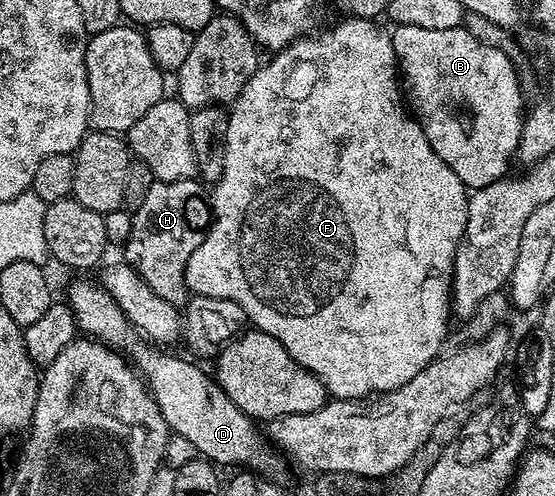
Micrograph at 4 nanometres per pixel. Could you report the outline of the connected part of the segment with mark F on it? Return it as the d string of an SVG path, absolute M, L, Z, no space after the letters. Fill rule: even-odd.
M346 17L341 21L343 23L338 23L335 27L328 28L327 31L320 32L321 30L319 30L317 33L302 36L294 43L289 43L284 50L270 57L267 63L265 60L259 66L258 72L248 81L248 85L244 85L240 97L234 100L229 108L230 120L228 121L228 137L226 138L226 152L224 153L224 173L220 177L220 181L213 184L212 187L210 230L206 232L204 241L200 241L200 249L196 249L196 253L192 253L192 257L188 257L186 289L187 292L194 295L207 295L208 297L220 297L228 301L236 301L236 305L240 305L240 309L244 309L247 320L257 330L268 333L268 337L276 337L276 341L280 341L280 345L284 345L284 349L288 349L288 353L295 363L311 371L325 385L327 392L333 398L366 401L373 396L382 395L386 391L400 389L400 385L408 385L408 381L412 381L412 377L416 377L416 373L420 373L422 367L427 367L432 360L439 358L440 352L443 350L441 347L442 342L446 339L446 326L449 325L450 319L452 320L450 278L454 276L456 249L460 245L460 237L464 233L464 225L468 217L468 189L460 181L460 177L456 177L456 173L452 173L452 169L448 169L448 165L444 165L444 161L440 161L436 149L432 149L432 145L428 145L428 137L424 137L424 129L418 124L417 119L414 118L404 102L404 91L400 86L398 58L394 52L394 40L391 32L389 30L385 31L380 25L381 22L373 19Z

